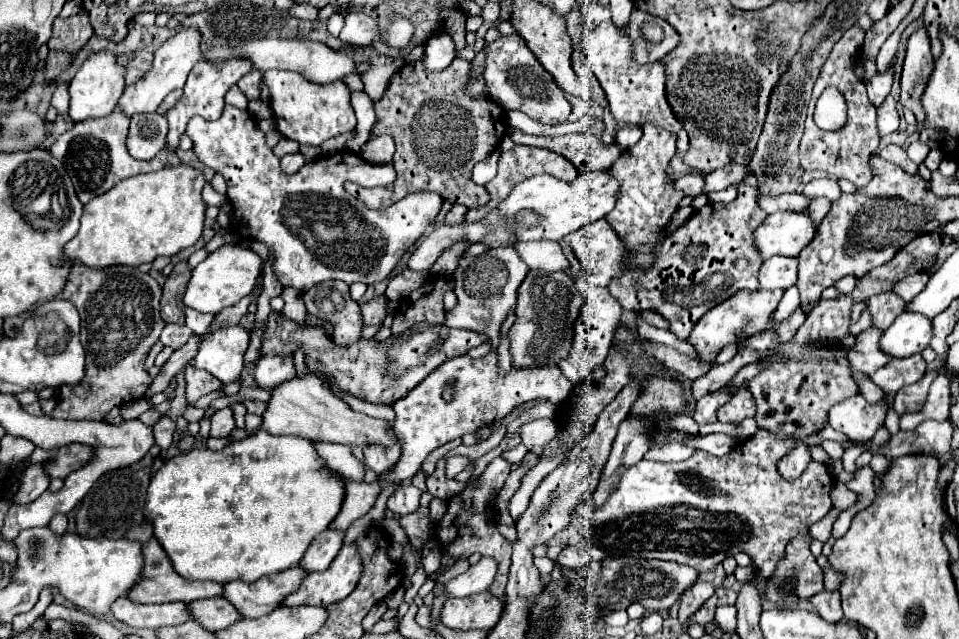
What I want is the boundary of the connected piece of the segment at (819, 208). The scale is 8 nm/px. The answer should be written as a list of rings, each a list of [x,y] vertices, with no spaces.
[[[818,197],[818,199],[814,199],[812,203],[810,203],[810,207],[808,207],[808,213],[810,213],[810,217],[814,219],[814,223],[820,223],[822,221],[822,217],[830,211],[831,203],[826,199],[826,197]]]

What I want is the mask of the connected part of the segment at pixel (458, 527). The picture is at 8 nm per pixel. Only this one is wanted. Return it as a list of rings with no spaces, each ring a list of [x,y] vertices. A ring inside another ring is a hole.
[[[496,457],[484,471],[482,475],[482,483],[478,487],[466,487],[462,491],[462,495],[456,495],[454,499],[450,499],[450,511],[446,511],[446,515],[442,517],[442,521],[438,523],[438,529],[436,529],[436,537],[438,541],[444,545],[442,553],[442,563],[448,563],[446,559],[448,557],[458,557],[458,559],[466,559],[468,555],[472,553],[480,553],[480,555],[490,555],[498,561],[498,573],[496,573],[496,579],[494,583],[488,587],[488,591],[492,595],[504,595],[504,587],[506,587],[506,581],[508,581],[508,567],[511,565],[512,555],[512,543],[508,539],[504,539],[500,535],[499,531],[488,527],[488,523],[492,521],[490,519],[490,513],[488,513],[488,497],[492,491],[496,489],[502,489],[502,483],[506,481],[510,473],[510,463],[502,457]]]

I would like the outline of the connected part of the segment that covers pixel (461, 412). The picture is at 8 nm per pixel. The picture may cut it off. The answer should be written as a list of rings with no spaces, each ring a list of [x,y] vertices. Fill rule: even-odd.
[[[496,349],[482,359],[472,359],[468,355],[454,357],[446,361],[446,365],[440,365],[434,373],[430,373],[430,377],[426,377],[418,387],[414,387],[404,399],[394,403],[394,431],[402,439],[402,457],[396,467],[388,475],[384,475],[384,479],[404,481],[408,477],[414,477],[420,471],[422,461],[436,447],[466,433],[476,433],[482,427],[492,427],[494,423],[510,415],[518,405],[524,405],[528,401],[550,397],[554,405],[560,405],[570,397],[570,391],[572,383],[562,375],[558,365],[524,369],[512,367],[512,371],[502,371],[498,365]],[[448,377],[456,377],[456,393],[452,403],[446,403],[442,399]]]

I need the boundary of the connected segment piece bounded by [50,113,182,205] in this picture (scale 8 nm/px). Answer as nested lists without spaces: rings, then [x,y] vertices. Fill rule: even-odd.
[[[112,113],[110,117],[86,119],[82,123],[74,123],[50,147],[52,157],[62,161],[66,173],[70,173],[76,195],[84,205],[92,197],[110,191],[112,185],[116,185],[118,181],[122,181],[126,177],[134,177],[134,175],[140,175],[140,173],[150,173],[150,171],[158,171],[166,165],[174,166],[182,163],[174,151],[168,149],[168,145],[164,145],[162,151],[156,157],[152,157],[150,161],[132,159],[128,149],[126,149],[126,133],[128,133],[128,119],[122,113]]]

